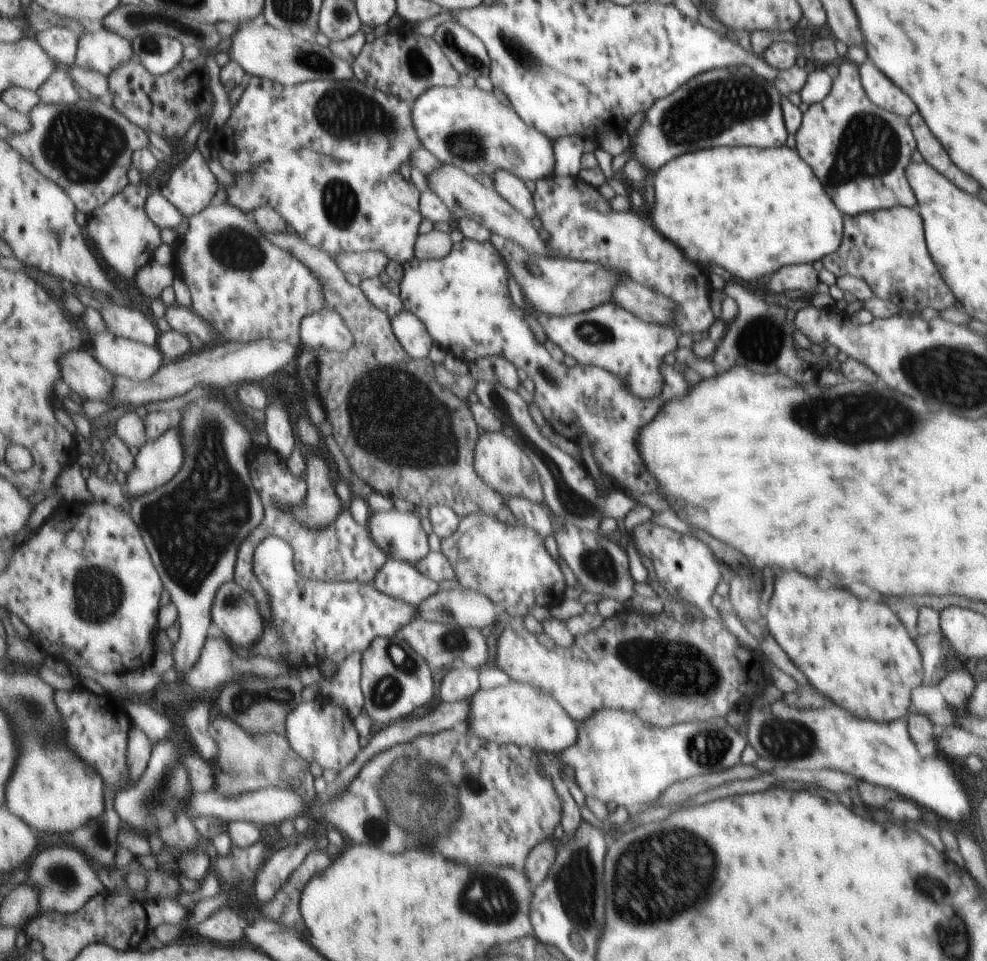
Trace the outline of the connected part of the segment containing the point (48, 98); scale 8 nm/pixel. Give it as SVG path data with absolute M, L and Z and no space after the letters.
M67 66L58 69L38 88L37 92L43 103L73 104L80 99L79 92L73 86L74 78Z

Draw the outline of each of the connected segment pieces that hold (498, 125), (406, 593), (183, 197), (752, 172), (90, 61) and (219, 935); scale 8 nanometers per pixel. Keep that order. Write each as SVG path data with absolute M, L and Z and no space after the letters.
M477 86L435 87L424 92L413 105L413 124L417 128L423 147L441 163L451 164L473 177L495 176L499 170L513 172L523 177L525 182L538 182L543 176L555 173L555 139L547 132L535 128L535 124L527 124L522 113L505 94L497 96L477 88Z
M390 558L390 562L379 572L373 584L380 592L415 607L441 590L439 582L421 574L416 565L393 558Z
M195 148L183 165L170 174L168 181L162 186L162 193L183 213L184 220L188 224L190 216L198 215L203 212L206 206L211 204L211 200L213 200L218 188L219 185L215 174L209 170L203 154Z
M737 146L687 152L663 164L653 174L653 204L647 211L651 224L677 248L687 252L701 268L715 264L733 278L755 280L787 264L812 264L838 250L841 244L841 212L815 170L795 148Z
M105 25L79 36L78 55L75 63L101 71L106 77L123 63L128 63L134 54L132 42L118 35Z
M223 908L212 914L205 922L201 922L199 932L213 942L231 944L231 940L239 942L243 938L243 930L248 926L241 912L237 912L235 908Z

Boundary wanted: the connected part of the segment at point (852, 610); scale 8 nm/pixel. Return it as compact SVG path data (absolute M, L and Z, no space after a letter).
M773 568L773 594L764 611L763 626L805 680L821 695L829 697L832 704L855 716L879 722L889 722L908 714L909 690L921 682L923 668L917 644L905 636L901 624L885 606L873 602L861 604L861 600L841 588L821 590L815 580L801 576L795 570L787 572Z

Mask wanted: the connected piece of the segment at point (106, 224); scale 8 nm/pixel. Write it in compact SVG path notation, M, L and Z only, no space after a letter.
M141 177L138 187L129 185L115 200L109 200L99 212L93 212L87 224L87 238L95 244L101 258L123 278L133 276L141 266L151 262L151 252L161 246L161 230L153 224L153 220L145 212L147 202L147 178Z

